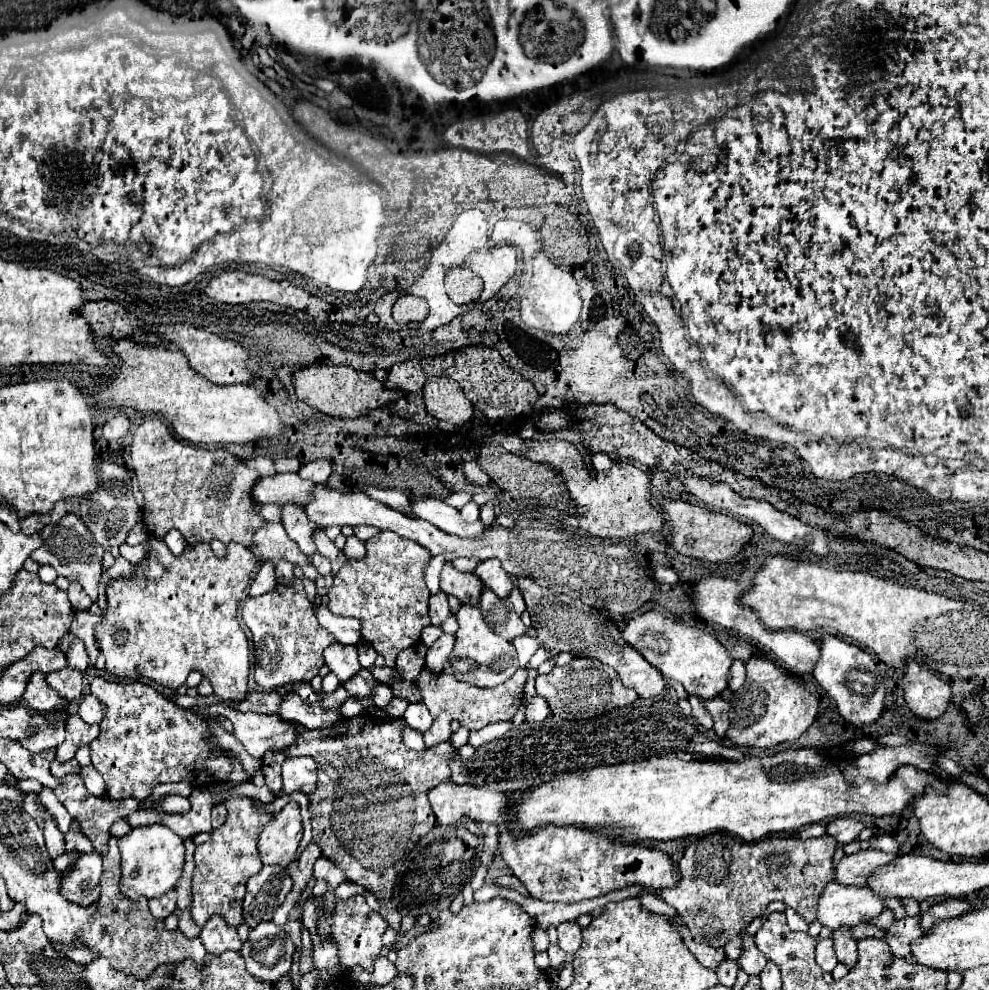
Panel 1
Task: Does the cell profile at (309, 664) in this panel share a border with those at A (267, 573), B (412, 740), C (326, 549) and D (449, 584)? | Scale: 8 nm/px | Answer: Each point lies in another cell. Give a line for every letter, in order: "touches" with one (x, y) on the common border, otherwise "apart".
A: touches (265, 592)
B: apart
C: apart
D: apart

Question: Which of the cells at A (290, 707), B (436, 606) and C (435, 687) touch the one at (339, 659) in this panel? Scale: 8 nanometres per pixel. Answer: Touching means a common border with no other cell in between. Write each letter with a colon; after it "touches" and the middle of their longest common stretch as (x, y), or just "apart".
A: apart
B: apart
C: apart

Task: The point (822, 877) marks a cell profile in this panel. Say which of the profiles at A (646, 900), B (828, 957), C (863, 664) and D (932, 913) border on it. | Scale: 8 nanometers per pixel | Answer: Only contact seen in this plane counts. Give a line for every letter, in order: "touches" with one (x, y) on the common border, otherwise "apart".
A: touches (669, 905)
B: apart
C: apart
D: apart

